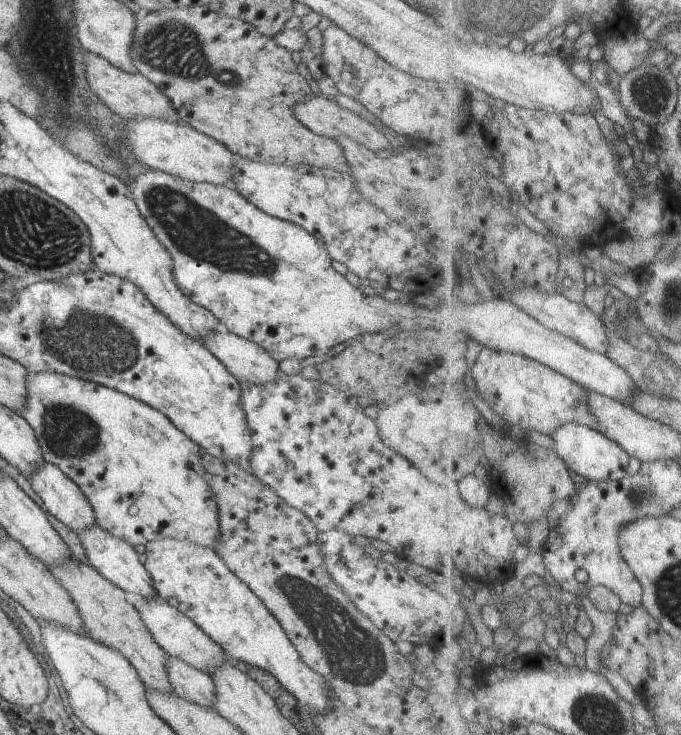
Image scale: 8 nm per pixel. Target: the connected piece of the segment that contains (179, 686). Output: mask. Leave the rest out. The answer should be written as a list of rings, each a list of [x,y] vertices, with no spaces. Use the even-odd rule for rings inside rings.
[[[170,656],[166,662],[166,668],[168,668],[170,684],[180,698],[184,698],[186,702],[198,704],[202,708],[215,710],[216,686],[211,675]]]

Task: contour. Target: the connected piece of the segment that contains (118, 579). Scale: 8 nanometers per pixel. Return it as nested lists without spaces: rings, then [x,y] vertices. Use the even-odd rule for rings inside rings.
[[[92,526],[92,528],[82,530],[77,534],[82,542],[84,554],[88,557],[90,566],[95,568],[106,580],[109,580],[124,592],[134,592],[146,599],[158,596],[152,576],[148,574],[145,566],[138,561],[138,553],[135,547],[130,546],[124,540],[116,538],[116,536],[112,536],[108,530],[100,526]]]

